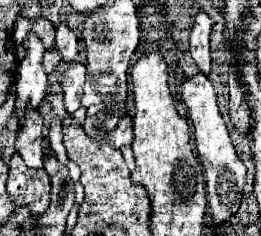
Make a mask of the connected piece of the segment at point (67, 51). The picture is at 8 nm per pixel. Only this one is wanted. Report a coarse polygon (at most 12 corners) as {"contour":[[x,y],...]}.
{"contour":[[66,23],[56,27],[62,61],[78,57],[78,37]]}

